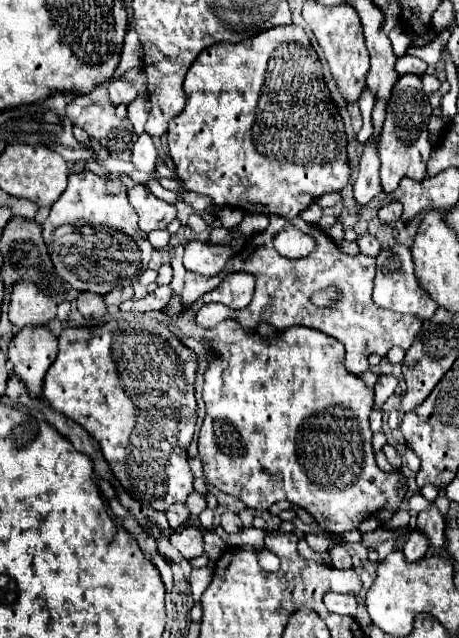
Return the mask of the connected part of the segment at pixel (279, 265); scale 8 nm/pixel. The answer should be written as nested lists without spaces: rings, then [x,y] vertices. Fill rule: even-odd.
[[[271,217],[271,223],[265,231],[251,235],[249,239],[245,239],[243,249],[227,261],[225,269],[217,275],[217,277],[201,277],[195,273],[187,273],[185,275],[185,289],[183,289],[183,307],[189,307],[193,301],[197,301],[201,295],[205,295],[209,289],[215,289],[225,275],[235,273],[235,271],[247,271],[253,273],[257,279],[257,287],[255,287],[255,295],[249,307],[245,307],[243,311],[237,313],[237,321],[253,331],[257,329],[257,325],[269,323],[271,327],[275,327],[277,331],[285,331],[293,325],[305,325],[305,327],[313,327],[319,329],[331,337],[335,337],[337,341],[341,341],[345,345],[345,369],[353,375],[361,375],[363,371],[369,369],[369,361],[367,357],[371,353],[377,353],[381,357],[387,355],[387,351],[391,347],[401,347],[401,349],[409,349],[415,335],[421,329],[421,321],[413,315],[401,315],[401,313],[391,313],[381,309],[379,305],[373,303],[371,299],[371,291],[373,291],[373,279],[375,279],[375,259],[365,257],[365,255],[345,255],[343,251],[339,251],[339,247],[333,243],[331,237],[327,237],[317,225],[305,223],[301,217],[293,217],[293,219],[285,219],[285,217]],[[285,225],[293,225],[297,229],[301,229],[303,233],[311,235],[315,239],[315,249],[303,257],[303,259],[285,259],[283,255],[279,255],[273,247],[273,237],[285,227]],[[329,285],[339,285],[339,289],[343,291],[341,301],[329,309],[319,309],[311,303],[311,295],[317,289],[329,287]]]

